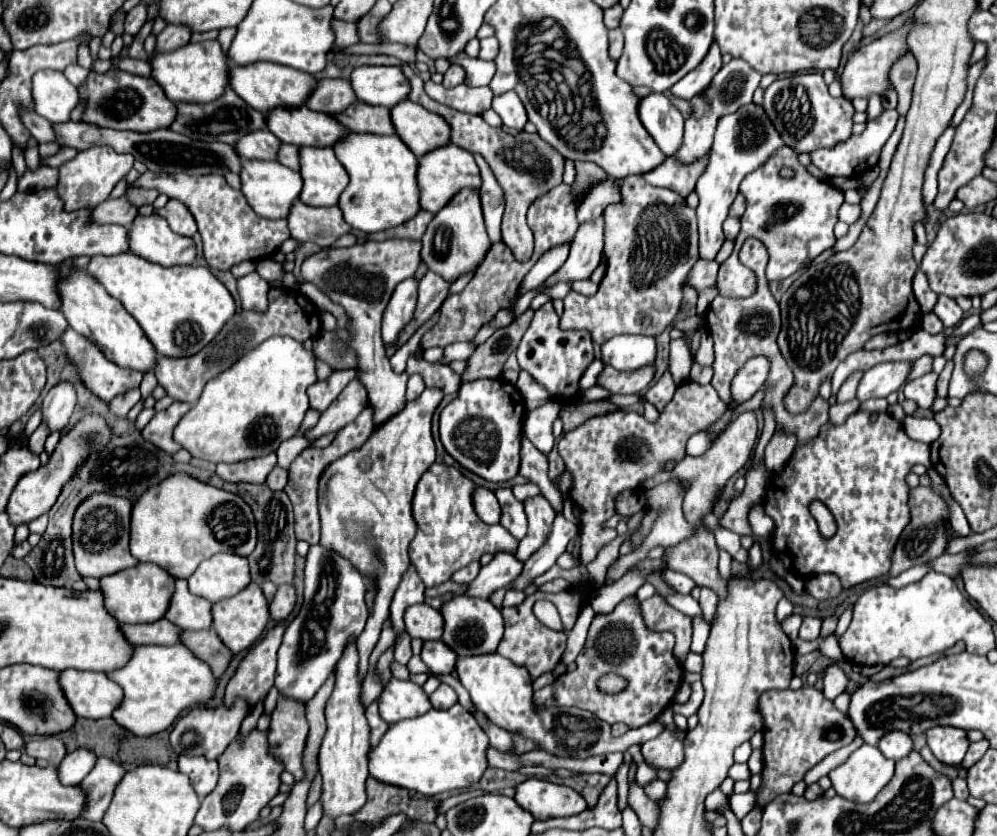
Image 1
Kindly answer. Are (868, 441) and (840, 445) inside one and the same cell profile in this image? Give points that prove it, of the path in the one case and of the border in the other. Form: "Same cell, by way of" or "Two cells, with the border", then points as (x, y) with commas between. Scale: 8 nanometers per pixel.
Same cell, by way of (855, 453)

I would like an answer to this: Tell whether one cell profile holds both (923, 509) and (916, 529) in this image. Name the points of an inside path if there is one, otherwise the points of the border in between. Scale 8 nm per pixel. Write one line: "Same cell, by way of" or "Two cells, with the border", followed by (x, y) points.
Same cell, by way of (921, 520)

